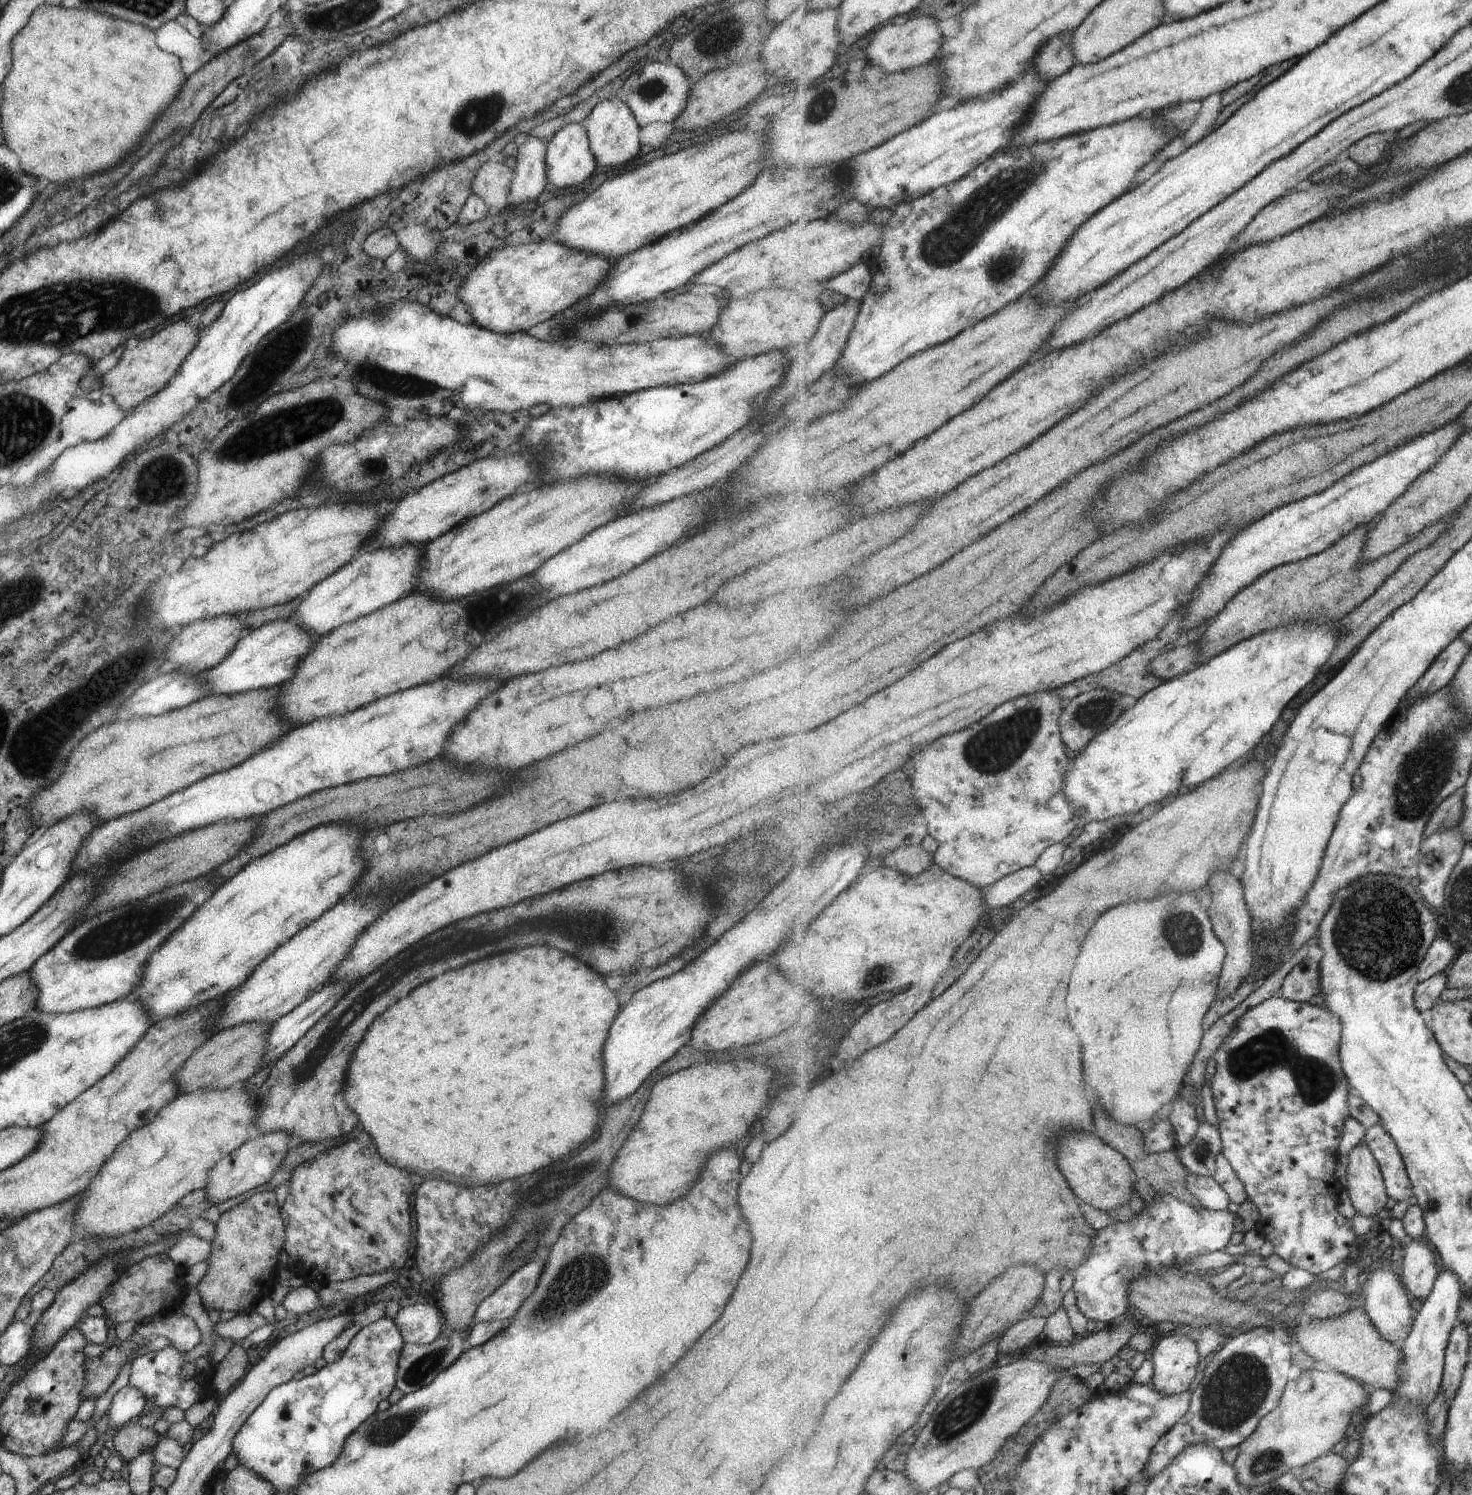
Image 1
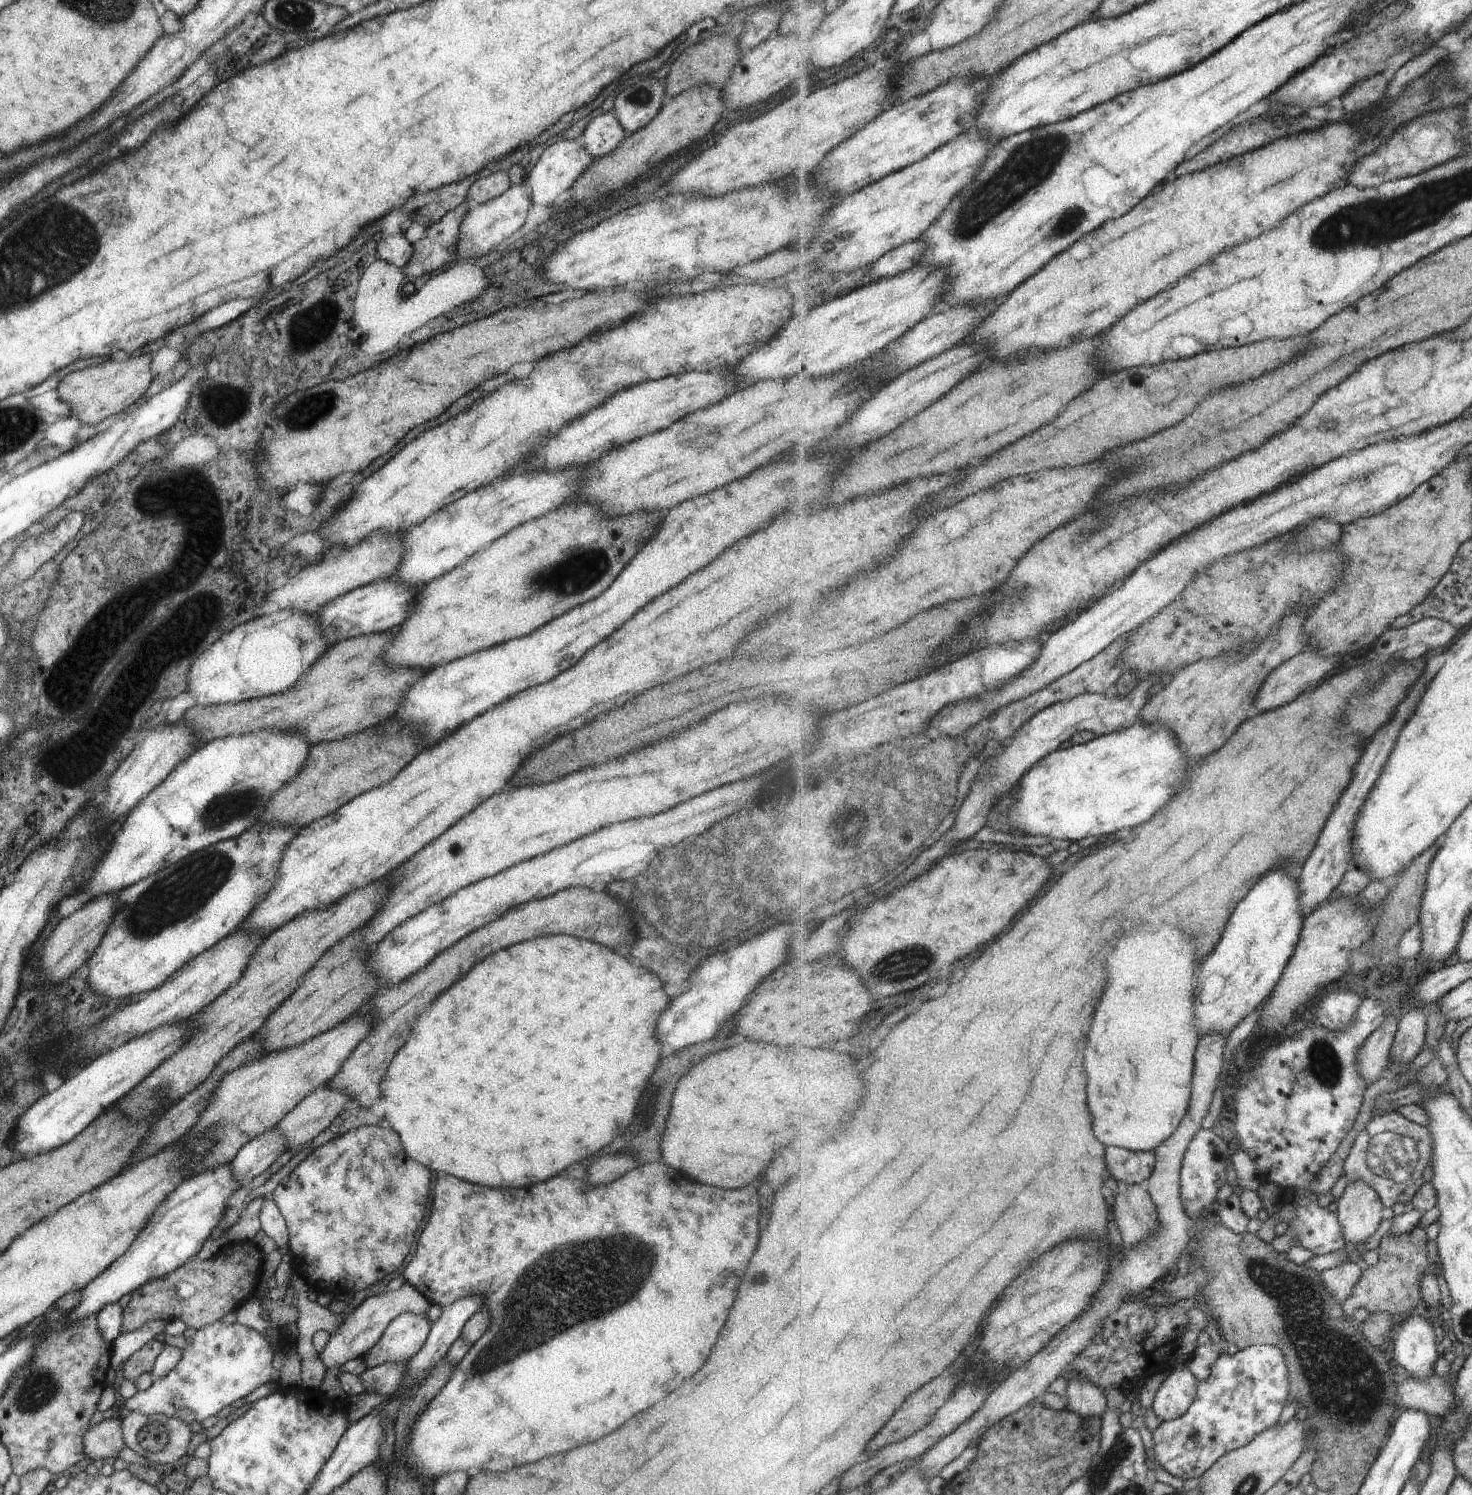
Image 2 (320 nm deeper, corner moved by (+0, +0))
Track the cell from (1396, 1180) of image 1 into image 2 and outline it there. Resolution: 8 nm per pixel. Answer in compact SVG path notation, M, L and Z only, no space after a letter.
M1397 1112L1385 1113L1372 1118L1356 1136L1350 1153L1343 1165L1343 1177L1347 1183L1366 1182L1379 1193L1384 1206L1397 1202L1408 1208L1421 1189L1423 1172L1434 1156L1434 1136L1431 1131Z

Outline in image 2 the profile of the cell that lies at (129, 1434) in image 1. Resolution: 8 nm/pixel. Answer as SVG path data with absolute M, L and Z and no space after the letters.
M103 1419L82 1436L83 1452L93 1460L121 1456L124 1447L121 1423L117 1419Z

